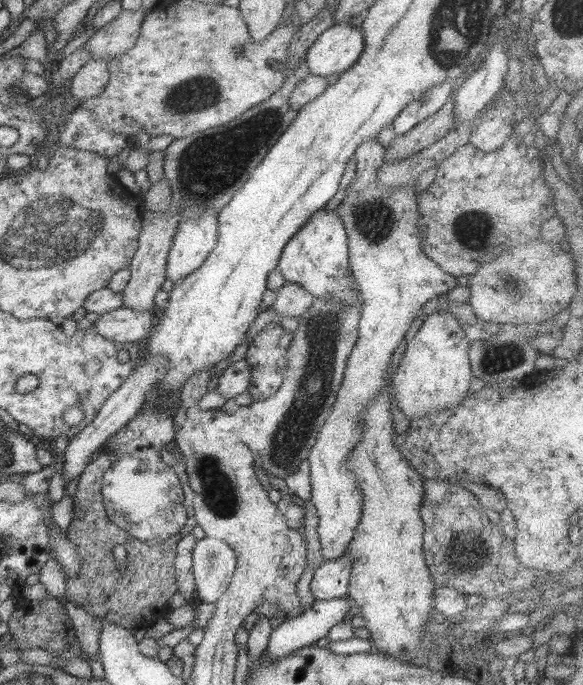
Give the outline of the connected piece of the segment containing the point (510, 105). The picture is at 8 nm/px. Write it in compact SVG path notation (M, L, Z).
M502 90L500 95L502 97L495 104L494 110L484 116L484 120L474 128L468 139L468 143L485 153L497 151L513 134L512 117L517 102L513 92Z

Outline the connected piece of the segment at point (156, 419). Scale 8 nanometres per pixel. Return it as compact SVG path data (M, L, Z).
M155 408L140 411L119 430L108 447L101 452L114 453L117 458L105 472L102 504L116 527L128 531L137 540L160 543L182 530L188 512L184 506L184 492L178 475L160 458L159 450L173 441L174 421L172 410Z

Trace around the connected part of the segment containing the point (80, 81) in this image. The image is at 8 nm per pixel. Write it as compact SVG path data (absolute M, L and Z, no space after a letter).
M91 59L79 72L73 77L70 94L80 103L90 100L104 91L110 80L110 63L100 59L94 61Z

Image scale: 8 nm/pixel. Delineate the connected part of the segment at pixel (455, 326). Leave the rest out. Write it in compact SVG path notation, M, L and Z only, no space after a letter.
M438 311L426 316L390 380L394 384L398 406L408 420L455 408L462 402L473 380L469 345L463 326L454 313Z

